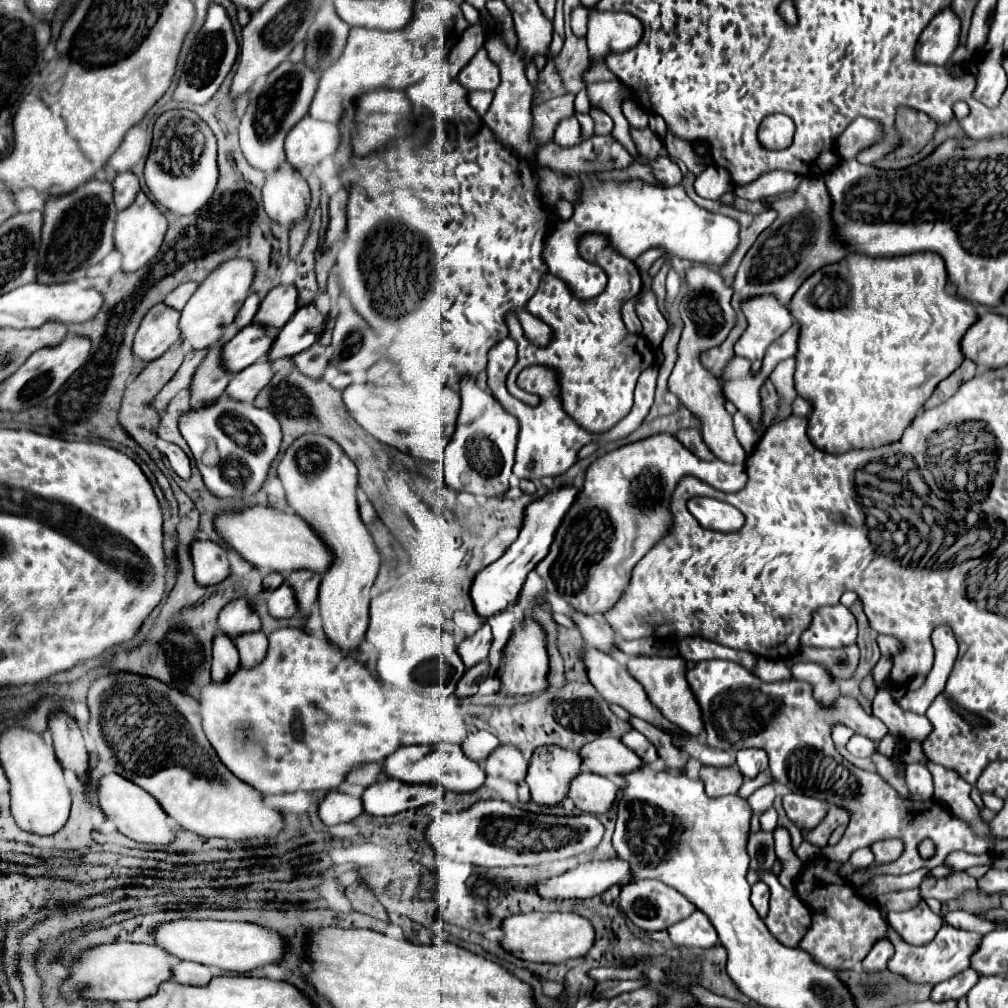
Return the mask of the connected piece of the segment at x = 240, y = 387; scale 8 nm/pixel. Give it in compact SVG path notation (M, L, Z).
M266 359L256 361L248 369L240 371L232 377L230 385L226 387L226 393L238 401L252 403L256 399L256 395L270 383L272 377L274 377L272 363Z

